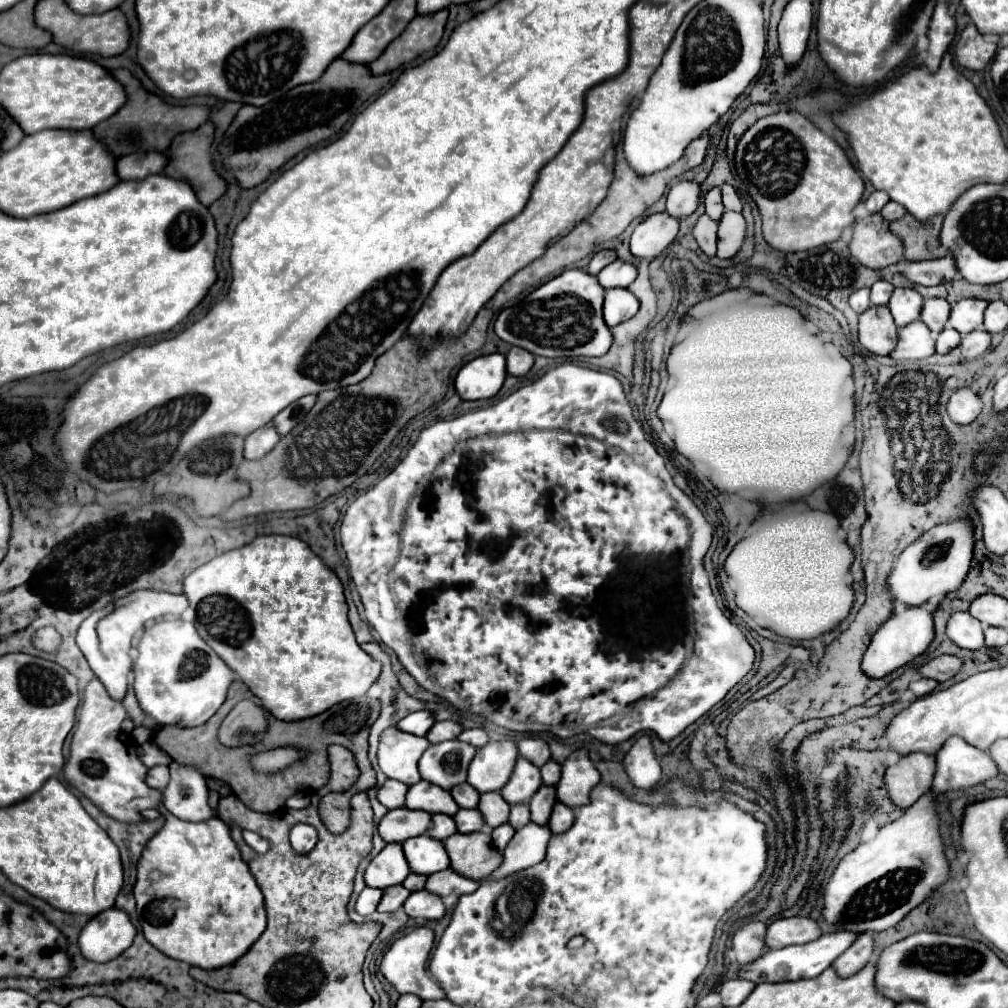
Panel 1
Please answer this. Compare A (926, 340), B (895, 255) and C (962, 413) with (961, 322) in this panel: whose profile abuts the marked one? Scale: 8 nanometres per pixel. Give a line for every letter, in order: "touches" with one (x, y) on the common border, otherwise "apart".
A: apart
B: apart
C: apart

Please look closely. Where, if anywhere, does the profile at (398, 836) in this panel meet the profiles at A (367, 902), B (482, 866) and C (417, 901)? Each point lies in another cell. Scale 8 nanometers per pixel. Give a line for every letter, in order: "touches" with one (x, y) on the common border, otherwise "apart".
A: apart
B: apart
C: apart

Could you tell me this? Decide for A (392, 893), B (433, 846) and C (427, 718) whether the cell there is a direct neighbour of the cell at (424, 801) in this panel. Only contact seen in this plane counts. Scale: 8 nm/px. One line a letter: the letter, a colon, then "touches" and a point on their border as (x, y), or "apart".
A: apart
B: apart
C: apart

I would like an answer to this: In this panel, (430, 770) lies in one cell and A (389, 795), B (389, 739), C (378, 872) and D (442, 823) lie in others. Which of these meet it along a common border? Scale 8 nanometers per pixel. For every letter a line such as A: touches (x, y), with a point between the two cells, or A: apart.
A: apart
B: touches (418, 760)
C: apart
D: apart

